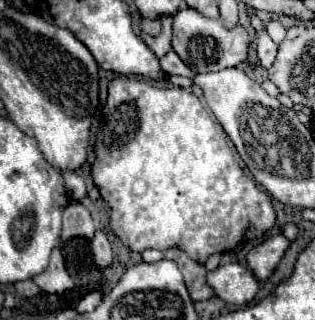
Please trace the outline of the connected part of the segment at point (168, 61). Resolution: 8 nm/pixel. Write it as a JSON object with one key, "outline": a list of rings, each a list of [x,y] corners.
{"outline":[[[169,50],[163,58],[159,58],[159,64],[161,64],[161,70],[167,74],[177,74],[177,76],[187,76],[187,78],[195,76],[195,72],[173,50]]]}

